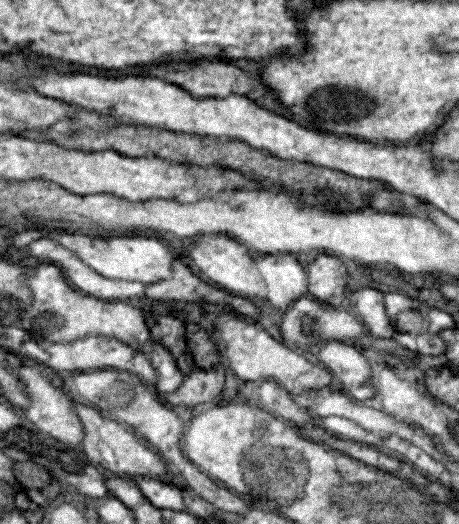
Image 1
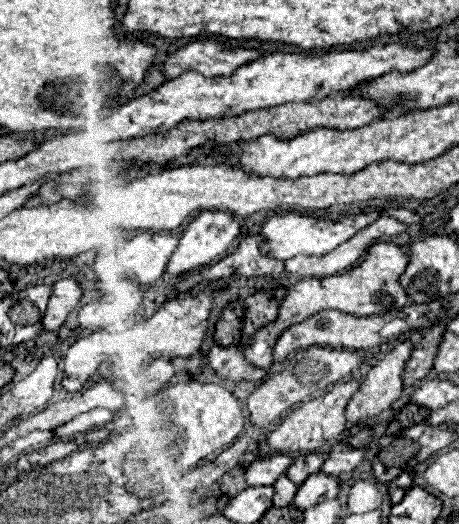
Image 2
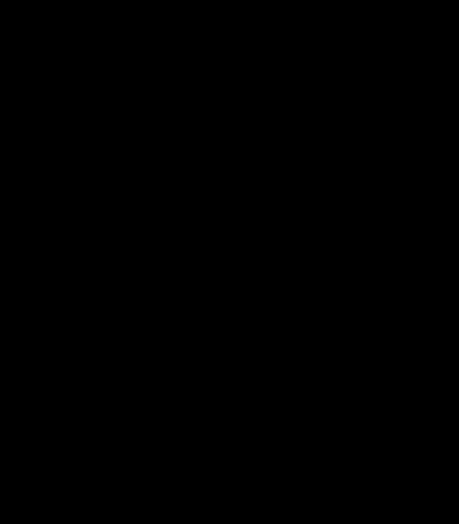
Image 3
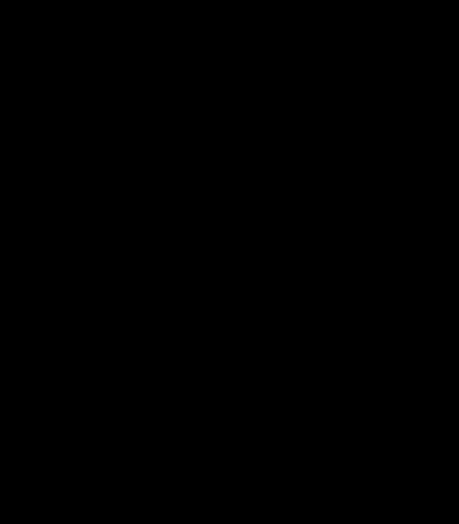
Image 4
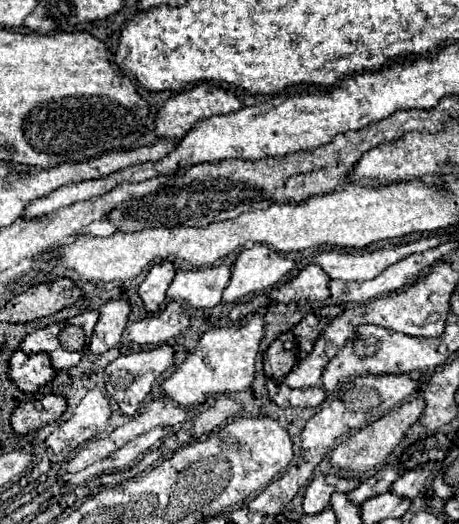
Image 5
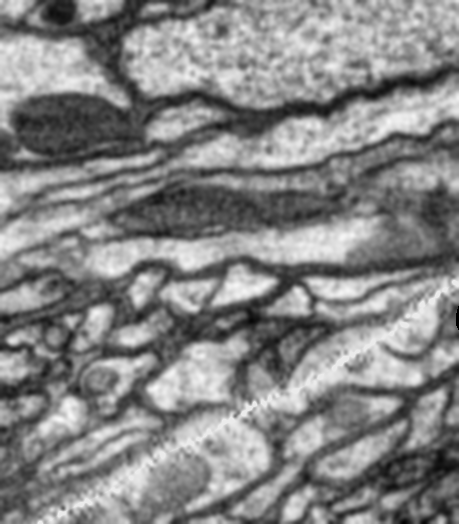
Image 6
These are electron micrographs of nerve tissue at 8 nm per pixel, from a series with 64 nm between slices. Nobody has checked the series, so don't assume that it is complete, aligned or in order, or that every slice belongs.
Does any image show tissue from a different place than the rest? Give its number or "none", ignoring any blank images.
none

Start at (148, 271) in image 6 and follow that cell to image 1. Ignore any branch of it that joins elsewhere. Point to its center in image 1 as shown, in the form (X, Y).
(327, 279)

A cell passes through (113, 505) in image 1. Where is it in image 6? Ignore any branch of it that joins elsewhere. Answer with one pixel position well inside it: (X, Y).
(372, 521)

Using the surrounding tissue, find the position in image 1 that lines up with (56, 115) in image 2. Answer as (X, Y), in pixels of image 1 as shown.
(375, 123)

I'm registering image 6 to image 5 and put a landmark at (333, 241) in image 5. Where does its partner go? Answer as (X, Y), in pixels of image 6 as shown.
(318, 262)

